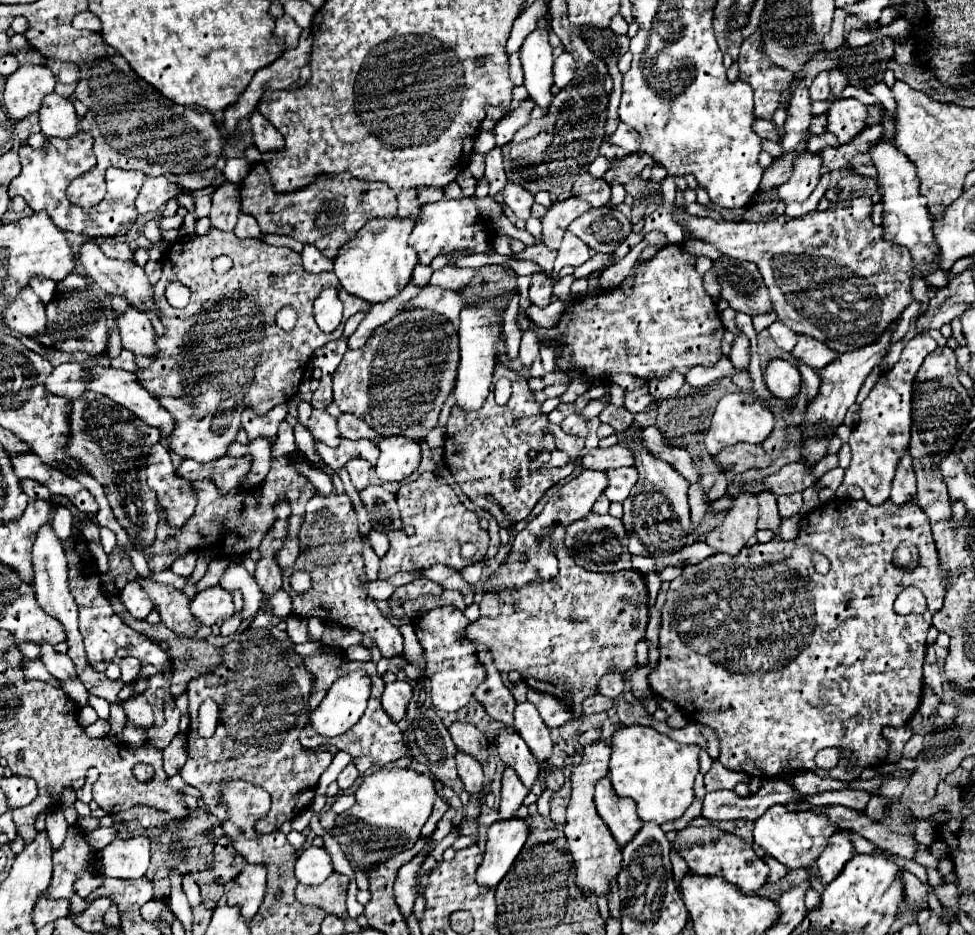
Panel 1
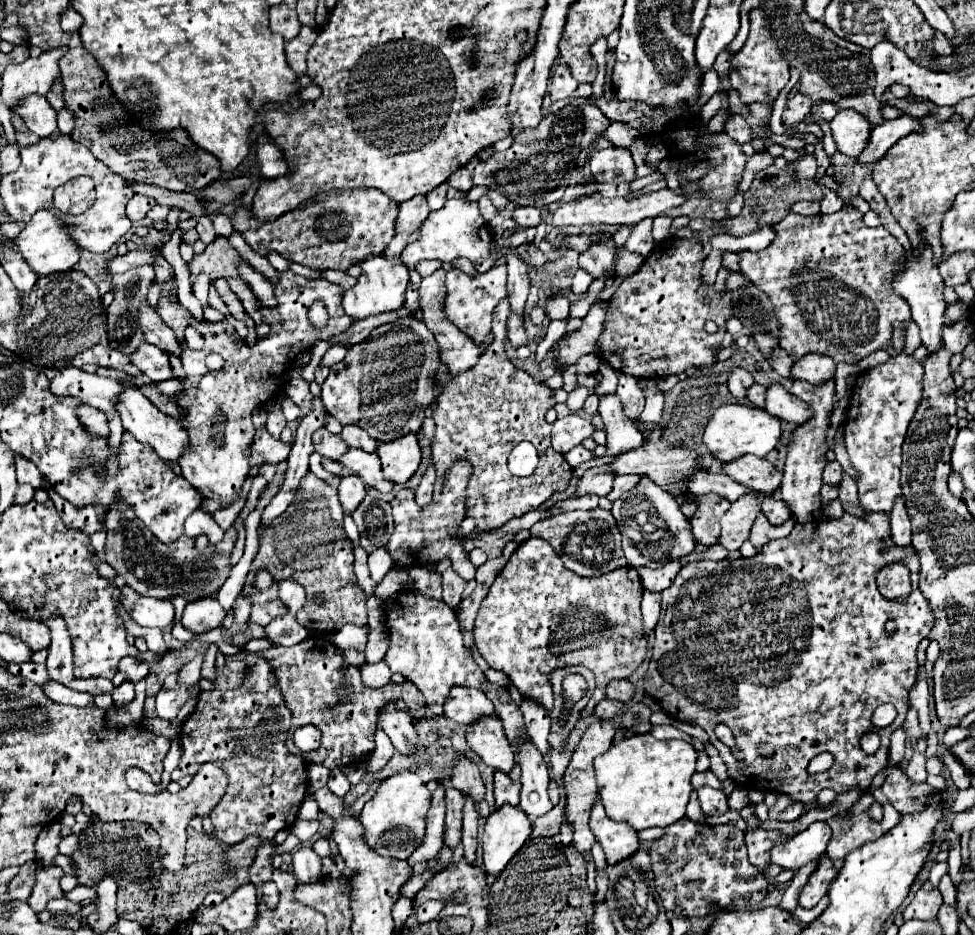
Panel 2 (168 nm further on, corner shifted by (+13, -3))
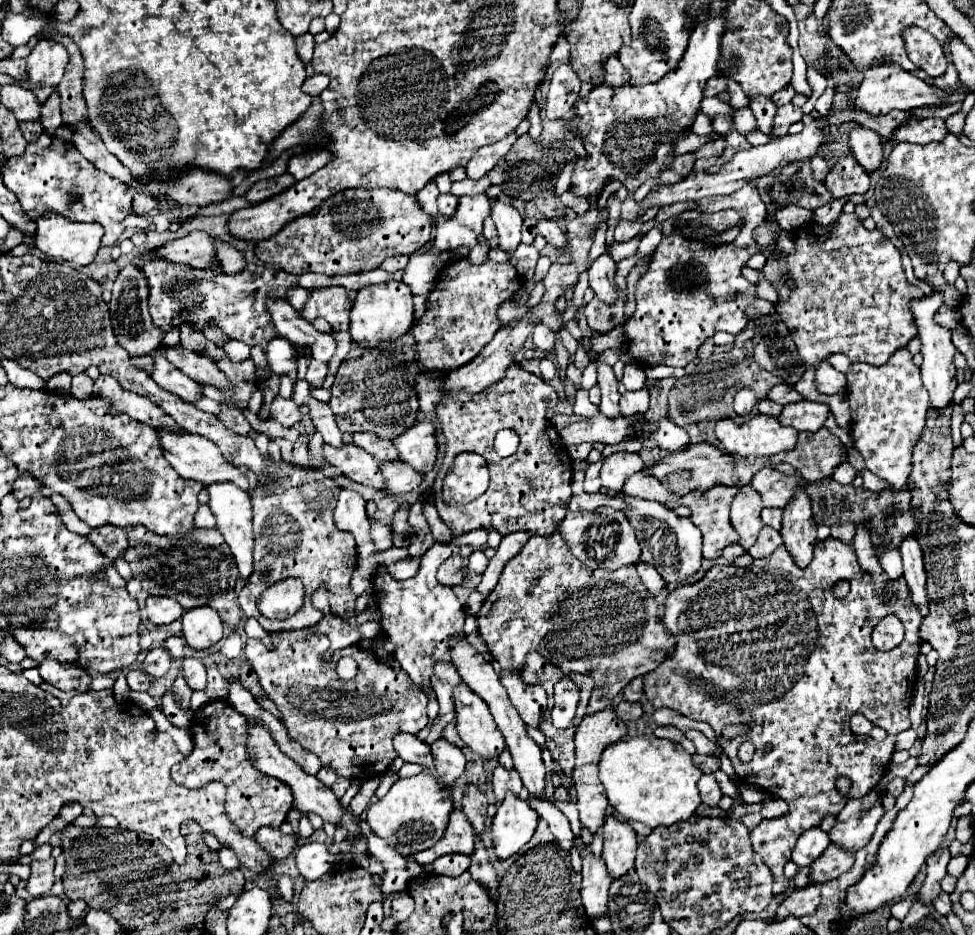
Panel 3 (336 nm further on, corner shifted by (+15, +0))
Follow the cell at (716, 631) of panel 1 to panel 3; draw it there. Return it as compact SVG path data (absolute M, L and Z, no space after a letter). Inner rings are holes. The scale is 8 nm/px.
M829 537L815 543L813 561L805 569L797 567L785 545L779 545L769 557L755 559L753 565L743 569L735 565L713 565L703 579L673 587L665 599L661 623L673 633L675 647L653 673L643 677L645 695L653 707L669 707L689 719L709 723L717 733L719 745L729 755L735 775L743 779L743 783L757 777L757 787L763 787L767 793L787 801L787 815L779 819L763 819L750 832L753 851L761 855L763 863L775 877L775 895L789 887L789 879L783 875L783 865L789 861L797 835L819 825L827 813L837 815L851 797L867 795L867 791L871 791L887 771L895 751L895 735L911 725L909 705L917 683L917 655L921 649L919 627L923 615L911 601L911 593L903 577L887 581L887 595L891 595L891 601L887 603L875 595L871 581L873 577L863 571L857 561L853 543ZM839 579L851 581L851 591L845 599L835 601L831 587ZM887 613L897 615L905 625L905 639L891 651L879 651L871 643L871 631ZM855 713L865 715L873 725L885 729L891 741L877 743L871 737L855 735L849 729L849 717ZM741 723L751 727L747 737L723 739L721 731L727 725ZM743 741L751 741L757 749L749 763L743 763L737 757ZM763 745L771 745L773 751L763 753ZM839 777L847 777L851 781L847 795L837 789Z

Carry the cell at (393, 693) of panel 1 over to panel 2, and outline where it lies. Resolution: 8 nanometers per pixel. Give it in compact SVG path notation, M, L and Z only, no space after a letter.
M395 702L383 706L379 712L379 726L391 738L399 754L411 756L417 752L417 732L413 728L413 720L407 712L395 710Z

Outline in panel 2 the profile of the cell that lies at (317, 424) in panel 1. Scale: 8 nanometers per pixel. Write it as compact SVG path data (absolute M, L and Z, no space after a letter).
M319 428L313 434L313 446L315 446L315 452L319 452L321 456L327 456L335 462L339 462L339 458L349 450L349 446L341 440L341 436L331 434L327 428Z

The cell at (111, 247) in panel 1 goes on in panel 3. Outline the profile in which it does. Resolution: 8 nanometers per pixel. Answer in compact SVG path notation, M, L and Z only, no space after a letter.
M191 231L181 239L173 239L167 245L149 251L149 257L163 259L169 263L185 263L197 269L209 269L211 261L215 259L213 241L203 231Z

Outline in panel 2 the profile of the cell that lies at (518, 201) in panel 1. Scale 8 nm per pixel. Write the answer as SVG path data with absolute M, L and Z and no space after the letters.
M527 206L527 208L517 208L515 212L513 212L513 220L521 226L521 228L535 228L535 226L539 226L541 224L541 210L539 208L531 208L531 206Z

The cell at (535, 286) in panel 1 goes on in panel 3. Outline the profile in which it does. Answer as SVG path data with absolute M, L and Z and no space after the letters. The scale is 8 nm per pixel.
M537 323L535 327L533 327L533 343L535 343L535 349L539 349L539 351L551 351L553 349L553 345L555 345L555 333L545 325L545 323Z

